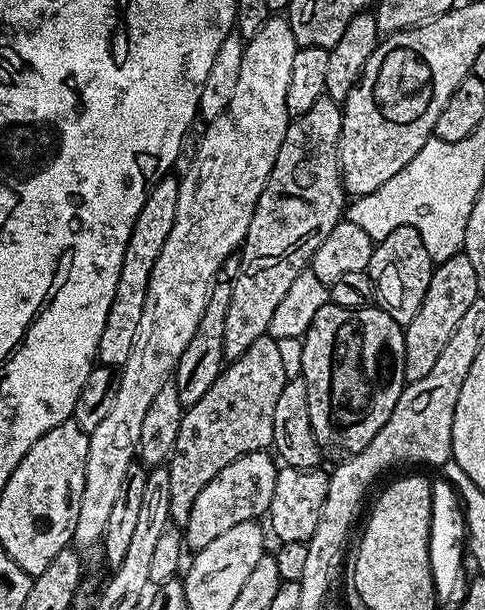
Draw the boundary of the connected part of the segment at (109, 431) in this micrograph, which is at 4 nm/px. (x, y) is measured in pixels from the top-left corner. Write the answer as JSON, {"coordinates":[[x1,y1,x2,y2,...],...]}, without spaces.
{"coordinates":[[272,16,264,24,264,28,256,32,256,36,248,39,240,60,240,77,236,80,236,93,232,96,232,104,215,122,205,127,202,143,199,144,186,175,181,175,178,183,176,224,172,224,172,232,168,232,168,240,164,240,164,248,160,256,156,256,156,268,152,268,152,276,148,280,144,313,140,316,140,325,136,327,136,340,132,340,132,356,128,356,128,360,120,368,116,400,112,403,108,416,104,416,102,423,96,424,96,428,89,431,84,496,80,496,80,513,76,515,73,541,75,547,95,547,104,536,104,528,108,525,108,515,117,499,118,489,128,468,136,461,140,423,148,413,148,407,156,397,156,392,160,392,162,385,171,379,184,348,188,348,188,340,192,340,196,324,200,324,200,316,204,316,204,304,210,295,210,288,219,277,218,269,229,260,233,250,235,253,241,247,246,238,248,224,252,224,254,209,260,200,260,192,264,192,264,184,272,172,272,164,276,164,276,152,280,152,284,132,291,120,286,97,288,79,292,76,292,60,298,47,289,21,282,16]]}

